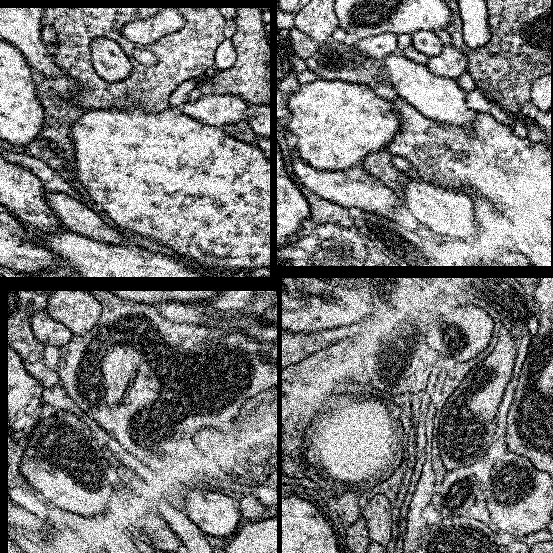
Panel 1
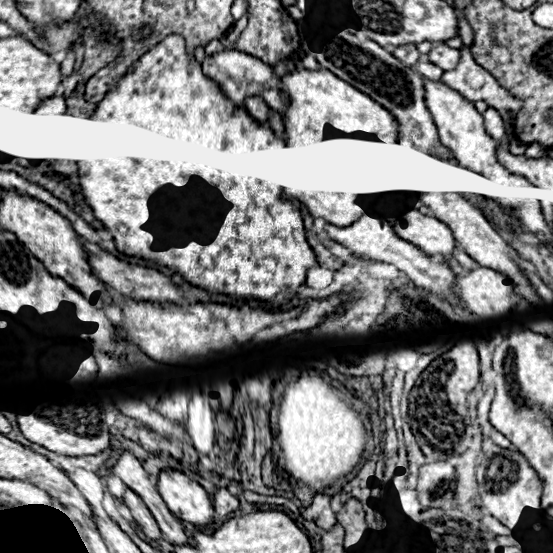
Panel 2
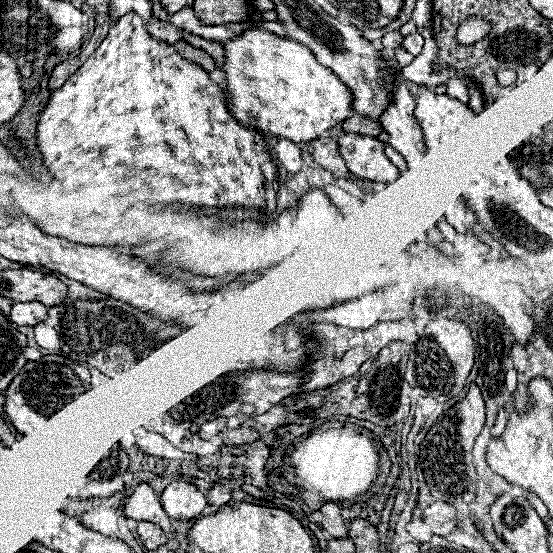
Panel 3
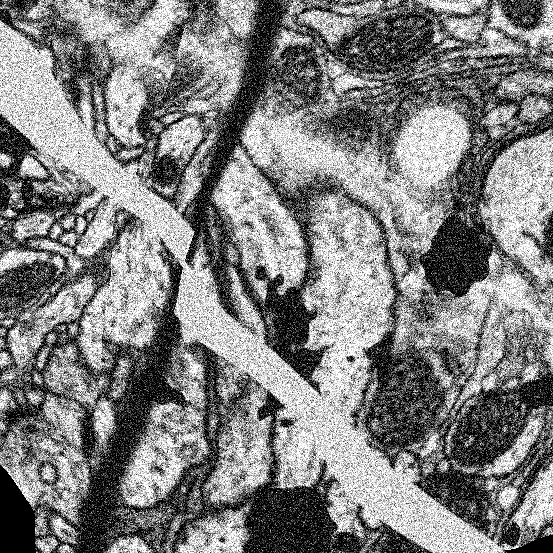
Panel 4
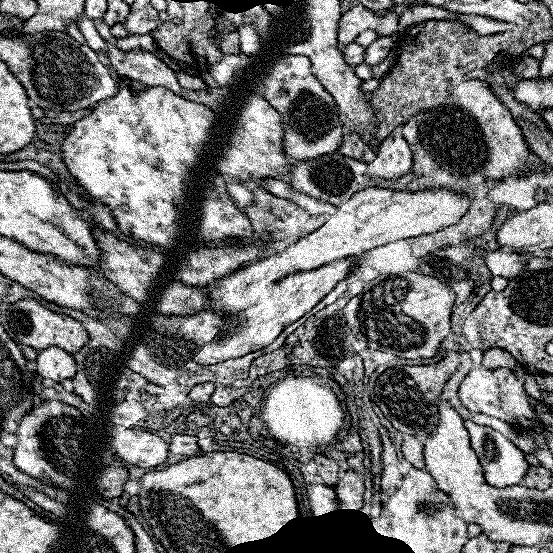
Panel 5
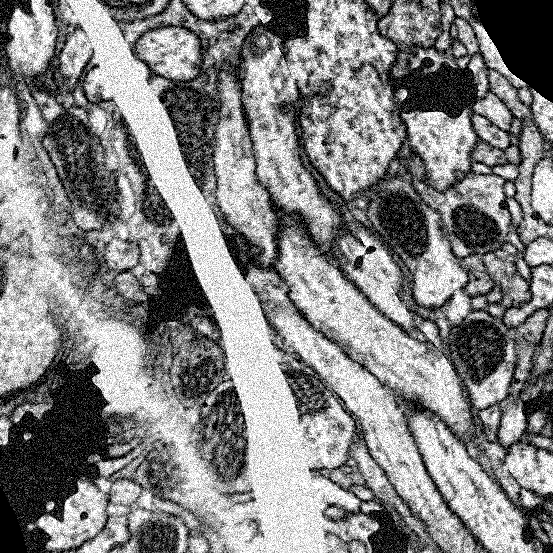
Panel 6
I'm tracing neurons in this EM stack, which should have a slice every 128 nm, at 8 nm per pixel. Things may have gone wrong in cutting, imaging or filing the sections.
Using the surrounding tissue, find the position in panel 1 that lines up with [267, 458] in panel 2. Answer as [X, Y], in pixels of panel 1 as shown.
[288, 451]

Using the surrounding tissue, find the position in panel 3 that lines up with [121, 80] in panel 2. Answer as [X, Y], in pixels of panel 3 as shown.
[83, 69]

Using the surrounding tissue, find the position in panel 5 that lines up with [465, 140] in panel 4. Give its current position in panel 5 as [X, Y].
[309, 443]

